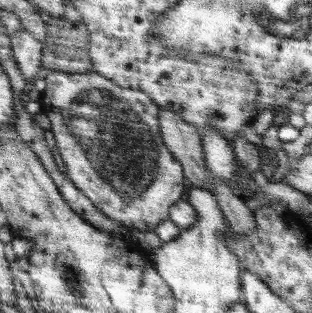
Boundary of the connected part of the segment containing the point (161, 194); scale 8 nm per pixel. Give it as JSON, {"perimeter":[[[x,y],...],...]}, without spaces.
{"perimeter":[[[51,71],[44,79],[46,88],[41,92],[40,105],[42,106],[42,112],[49,117],[51,122],[50,131],[55,136],[57,150],[59,150],[59,154],[61,154],[67,168],[66,177],[93,202],[93,205],[96,205],[111,219],[121,222],[124,226],[139,229],[139,231],[155,231],[155,228],[170,216],[169,209],[178,203],[179,199],[183,197],[183,193],[187,193],[187,187],[183,183],[185,177],[183,177],[182,163],[171,154],[171,151],[165,145],[165,140],[162,138],[161,107],[148,94],[143,93],[143,90],[119,86],[110,78],[103,77],[103,74],[93,71],[85,73]]]}

